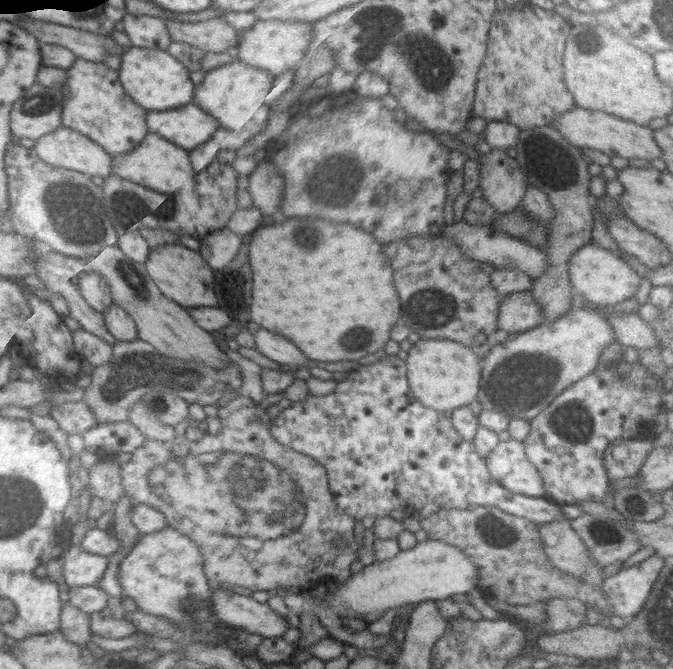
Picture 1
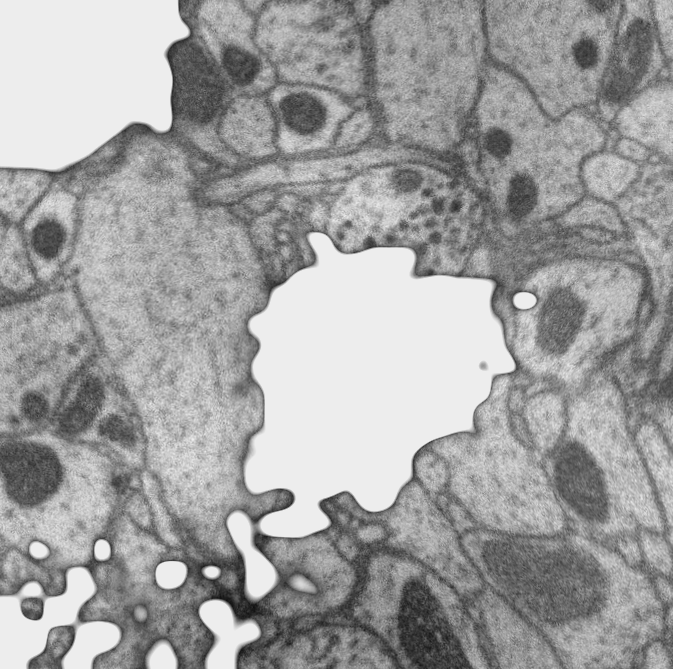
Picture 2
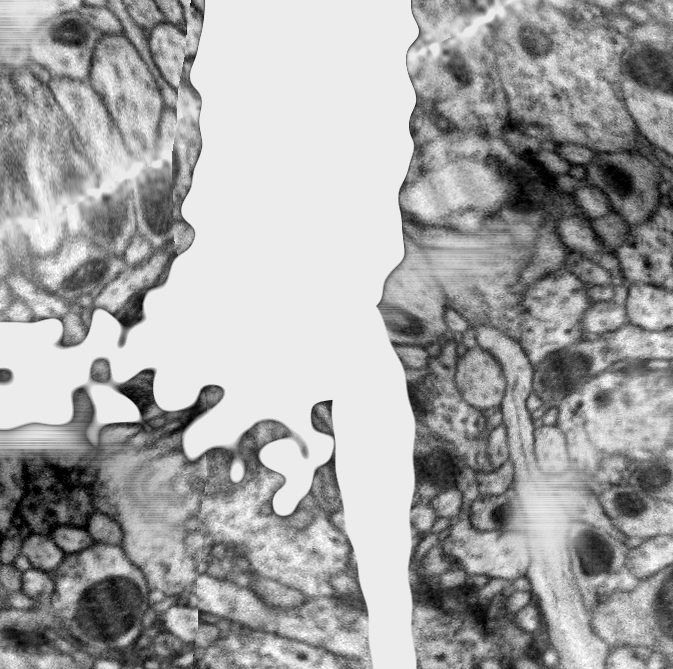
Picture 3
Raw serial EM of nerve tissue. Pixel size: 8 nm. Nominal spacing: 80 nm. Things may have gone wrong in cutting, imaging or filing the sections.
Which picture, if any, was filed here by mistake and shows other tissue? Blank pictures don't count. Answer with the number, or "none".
2

